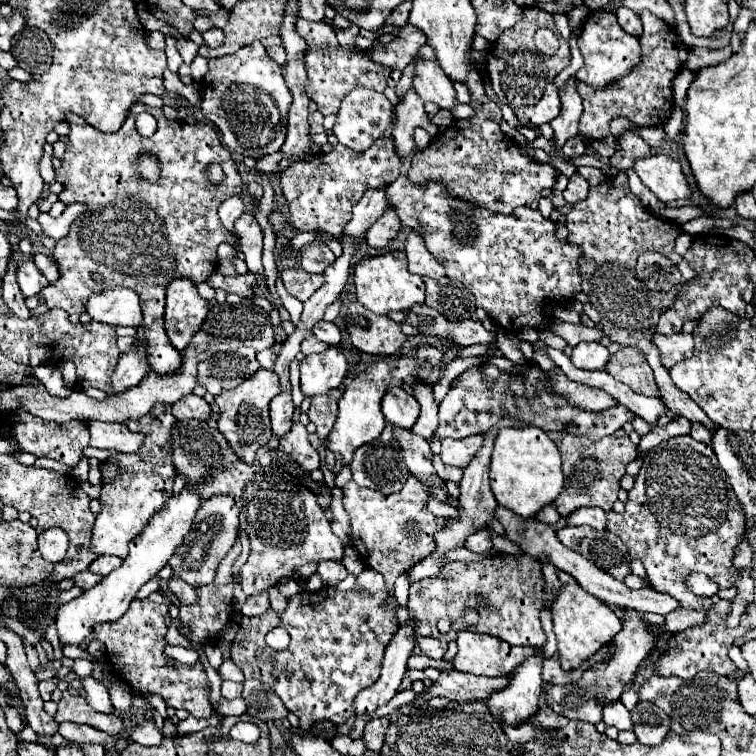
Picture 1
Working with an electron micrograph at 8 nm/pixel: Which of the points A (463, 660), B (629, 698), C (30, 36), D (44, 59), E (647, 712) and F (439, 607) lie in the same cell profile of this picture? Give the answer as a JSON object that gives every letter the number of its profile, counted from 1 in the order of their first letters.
{"A":1,"B":2,"C":3,"D":3,"E":4,"F":5}

